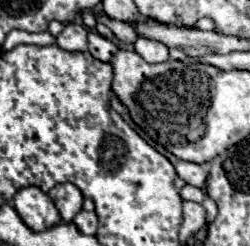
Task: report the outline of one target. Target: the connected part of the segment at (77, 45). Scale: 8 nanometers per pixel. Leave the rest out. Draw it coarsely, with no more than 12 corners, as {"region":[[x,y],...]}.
{"region":[[66,24],[56,44],[68,52],[86,52],[86,28]]}

